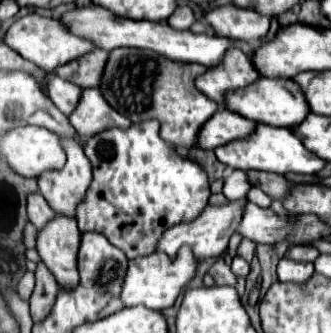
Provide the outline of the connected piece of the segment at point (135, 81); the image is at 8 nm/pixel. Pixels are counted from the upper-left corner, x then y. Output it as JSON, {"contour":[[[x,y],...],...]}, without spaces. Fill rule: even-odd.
{"contour":[[[114,49],[114,51],[110,51],[110,61],[106,63],[106,73],[102,77],[100,91],[106,97],[106,101],[110,101],[110,105],[114,105],[114,109],[118,109],[118,113],[128,117],[132,123],[154,117],[162,125],[160,133],[162,133],[164,141],[170,141],[172,145],[178,145],[178,147],[192,149],[192,147],[198,147],[198,133],[200,133],[202,125],[218,111],[218,105],[214,101],[210,101],[194,85],[196,77],[206,71],[208,69],[198,63],[178,63],[178,61],[172,61],[172,59],[162,57],[158,53],[152,53],[152,51]]]}

